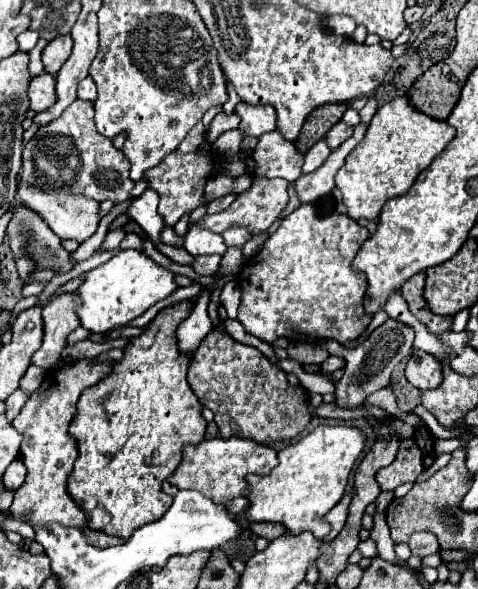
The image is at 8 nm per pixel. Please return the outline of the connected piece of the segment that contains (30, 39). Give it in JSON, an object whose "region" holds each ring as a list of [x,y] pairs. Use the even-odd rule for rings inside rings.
{"region":[[[33,30],[23,32],[23,34],[17,38],[19,50],[31,50],[31,48],[37,44],[37,40],[39,40],[39,34],[37,34],[37,32],[33,32]]]}

